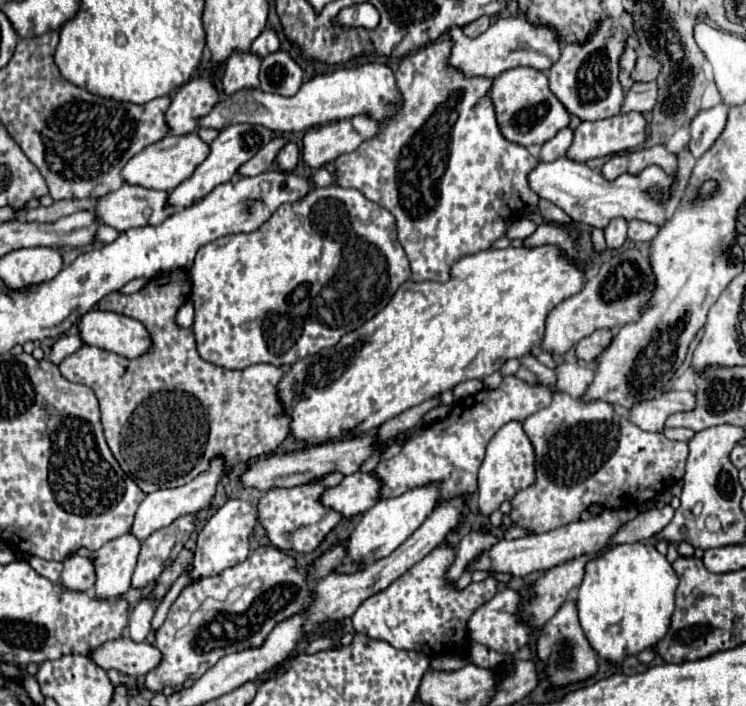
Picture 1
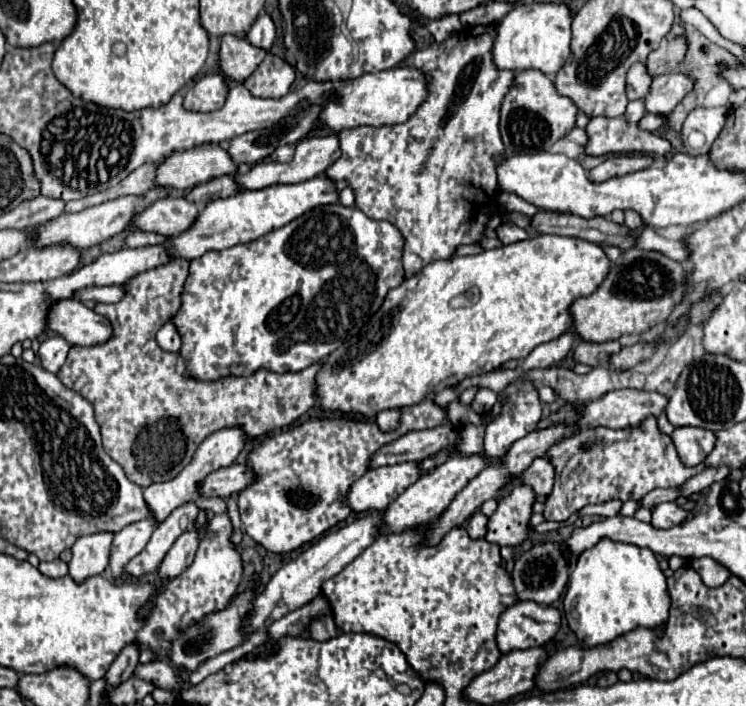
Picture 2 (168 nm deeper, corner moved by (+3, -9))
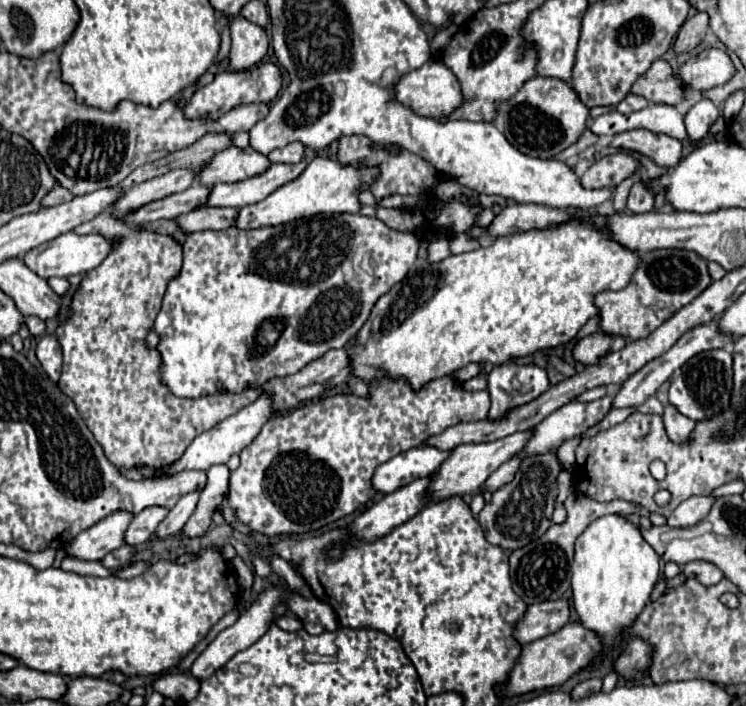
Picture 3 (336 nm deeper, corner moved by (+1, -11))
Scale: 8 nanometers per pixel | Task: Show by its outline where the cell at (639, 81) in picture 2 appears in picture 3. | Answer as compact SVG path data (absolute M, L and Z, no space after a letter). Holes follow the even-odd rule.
M658 59L644 75L640 75L640 79L636 79L632 93L642 95L652 103L678 105L680 101L684 101L688 89L682 83L680 75L670 67L670 63Z

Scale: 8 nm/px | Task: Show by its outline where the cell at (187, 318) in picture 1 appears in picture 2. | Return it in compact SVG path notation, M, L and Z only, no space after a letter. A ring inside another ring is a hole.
M168 321L156 335L156 341L162 349L166 351L180 351L180 345L182 345L182 339L178 337L178 329L174 329L174 323Z

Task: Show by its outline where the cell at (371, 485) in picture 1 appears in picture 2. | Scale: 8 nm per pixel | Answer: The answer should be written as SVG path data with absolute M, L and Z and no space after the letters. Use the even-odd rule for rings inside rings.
M400 463L392 467L378 467L366 471L346 495L346 505L354 513L384 511L406 487L418 481L416 463Z

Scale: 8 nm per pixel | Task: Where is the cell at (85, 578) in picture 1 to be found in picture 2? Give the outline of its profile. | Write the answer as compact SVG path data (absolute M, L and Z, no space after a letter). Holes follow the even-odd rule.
M94 533L80 537L72 547L72 561L68 563L68 575L78 585L90 577L106 571L108 555L112 545L112 533Z

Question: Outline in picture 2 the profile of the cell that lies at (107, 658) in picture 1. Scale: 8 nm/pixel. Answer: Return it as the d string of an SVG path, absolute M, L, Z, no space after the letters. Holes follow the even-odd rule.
M150 661L150 663L140 663L134 671L134 677L150 681L162 689L174 689L180 685L180 679L174 673L174 667L168 661Z

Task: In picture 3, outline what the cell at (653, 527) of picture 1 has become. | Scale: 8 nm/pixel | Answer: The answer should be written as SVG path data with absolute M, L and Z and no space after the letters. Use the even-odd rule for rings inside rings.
M714 495L688 497L668 517L668 525L670 527L692 527L692 525L700 523L702 519L706 519L706 515L708 515L708 511L712 509L714 503L716 503Z

